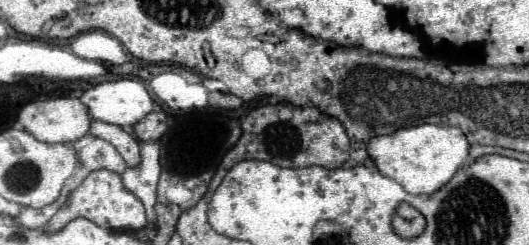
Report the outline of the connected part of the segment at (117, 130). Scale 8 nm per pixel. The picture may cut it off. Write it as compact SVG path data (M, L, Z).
M94 121L94 125L90 127L90 133L94 137L102 137L106 141L110 141L118 153L122 155L122 159L126 161L128 167L138 167L140 165L140 147L138 141L132 139L132 135L116 125L110 123L102 123L102 121Z

